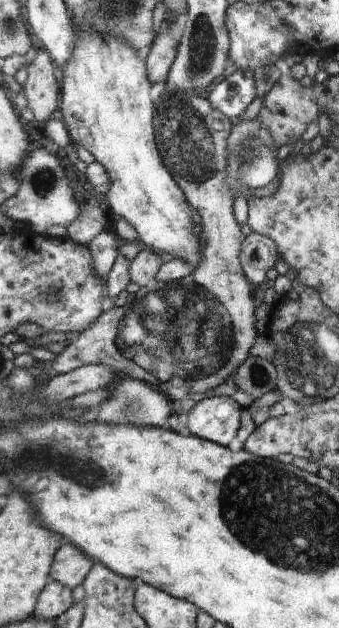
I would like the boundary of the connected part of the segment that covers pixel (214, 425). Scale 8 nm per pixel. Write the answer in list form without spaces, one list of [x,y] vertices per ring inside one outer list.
[[[218,396],[206,398],[202,402],[194,403],[193,410],[188,414],[188,429],[191,435],[207,439],[218,445],[227,446],[241,429],[242,408],[231,397]]]

